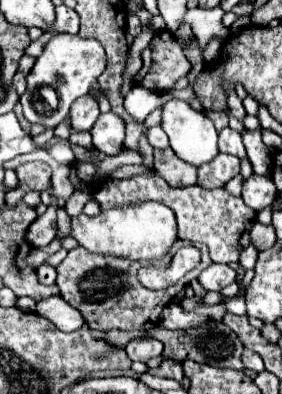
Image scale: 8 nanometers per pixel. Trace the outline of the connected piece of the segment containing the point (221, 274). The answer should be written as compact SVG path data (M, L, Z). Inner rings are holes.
M212 263L208 269L204 269L198 277L200 285L206 291L222 291L224 287L228 287L232 281L236 279L236 271L230 265L220 265L220 263Z

